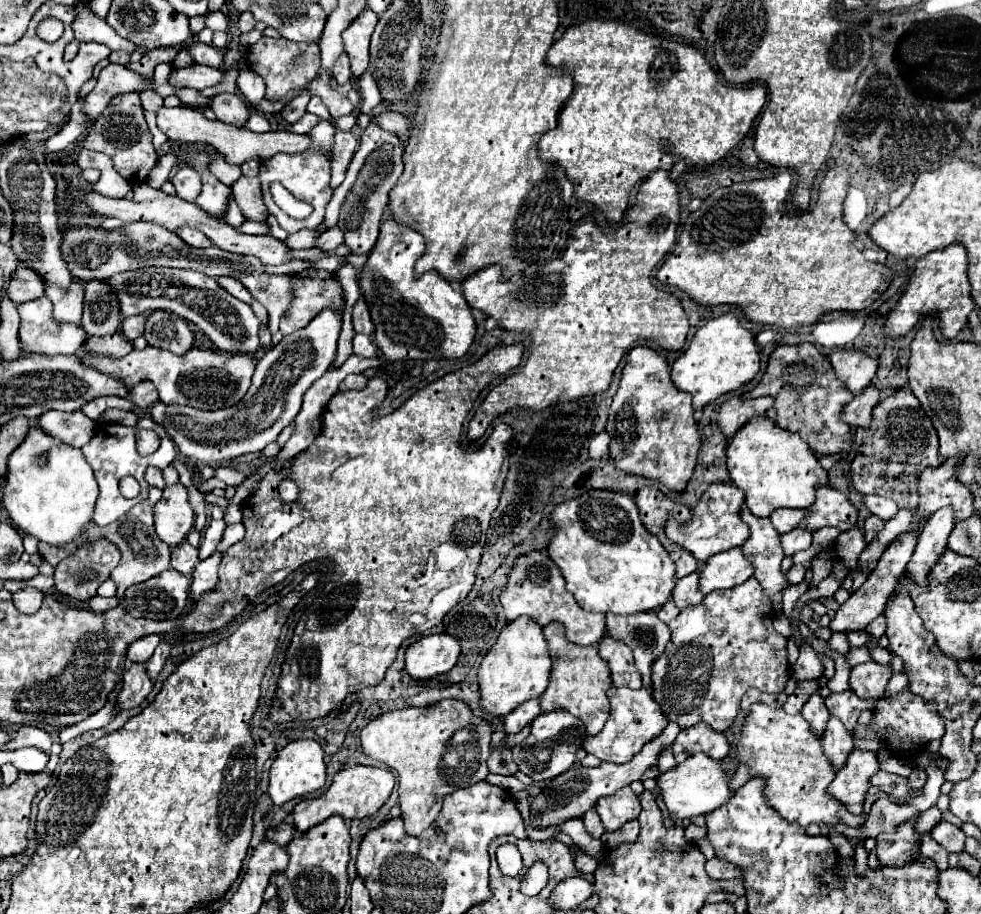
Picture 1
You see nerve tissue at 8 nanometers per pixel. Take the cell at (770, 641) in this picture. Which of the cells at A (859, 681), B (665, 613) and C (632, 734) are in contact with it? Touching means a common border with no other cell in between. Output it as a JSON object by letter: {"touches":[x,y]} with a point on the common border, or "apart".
{"A":"apart","B":{"touches":[675,617]},"C":{"touches":[659,705]}}

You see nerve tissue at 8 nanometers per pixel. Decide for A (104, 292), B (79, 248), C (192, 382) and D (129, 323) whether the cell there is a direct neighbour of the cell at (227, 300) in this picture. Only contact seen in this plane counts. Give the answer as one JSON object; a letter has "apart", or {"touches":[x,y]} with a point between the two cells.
{"A":{"touches":[115,296]},"B":{"touches":[163,266]},"C":{"touches":[235,353]},"D":{"touches":[136,314]}}

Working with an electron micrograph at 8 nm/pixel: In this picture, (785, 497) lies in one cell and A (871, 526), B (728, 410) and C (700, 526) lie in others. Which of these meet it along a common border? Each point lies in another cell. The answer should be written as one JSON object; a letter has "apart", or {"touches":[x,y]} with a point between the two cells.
{"A":"apart","B":{"touches":[745,423]},"C":{"touches":[739,488]}}

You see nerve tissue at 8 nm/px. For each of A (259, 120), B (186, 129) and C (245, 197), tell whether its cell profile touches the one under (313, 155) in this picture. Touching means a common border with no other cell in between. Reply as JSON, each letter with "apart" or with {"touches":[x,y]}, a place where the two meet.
{"A":"apart","B":{"touches":[290,152]},"C":{"touches":[262,195]}}

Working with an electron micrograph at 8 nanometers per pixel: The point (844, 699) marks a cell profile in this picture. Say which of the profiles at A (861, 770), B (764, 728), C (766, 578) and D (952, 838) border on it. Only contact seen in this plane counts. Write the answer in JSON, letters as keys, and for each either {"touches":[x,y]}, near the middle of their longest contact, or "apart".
{"A":"apart","B":"apart","C":"apart","D":"apart"}

